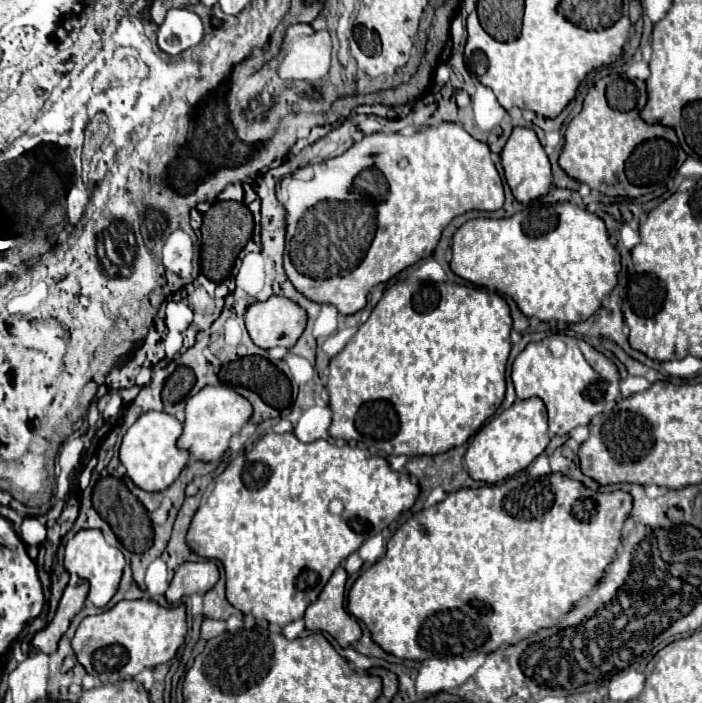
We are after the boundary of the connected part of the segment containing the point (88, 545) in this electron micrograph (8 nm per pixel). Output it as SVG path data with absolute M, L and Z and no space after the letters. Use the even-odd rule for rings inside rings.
M79 530L65 546L65 568L69 574L77 574L79 578L89 580L91 584L89 600L97 608L103 608L117 592L117 586L121 582L123 568L125 568L125 558L119 548L107 544L101 530Z

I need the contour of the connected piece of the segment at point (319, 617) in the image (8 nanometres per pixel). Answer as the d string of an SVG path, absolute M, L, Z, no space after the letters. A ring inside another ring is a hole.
M339 566L323 592L319 594L317 602L313 602L305 612L305 624L311 632L323 632L333 636L343 648L357 642L361 638L359 622L345 610L345 582L347 572Z

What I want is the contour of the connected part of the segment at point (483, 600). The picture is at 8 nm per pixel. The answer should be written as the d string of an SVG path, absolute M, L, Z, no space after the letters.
M521 472L519 476L513 476L501 484L493 486L481 486L481 488L461 488L457 492L447 494L443 502L429 510L421 510L415 514L409 522L405 522L389 540L387 554L375 562L369 570L365 570L357 582L349 590L349 612L355 618L361 618L361 622L367 624L371 630L373 640L385 650L395 654L397 658L407 658L407 660L427 660L433 656L439 658L451 658L451 656L469 656L469 654L479 654L479 652L493 652L499 646L509 646L517 644L519 640L525 640L533 636L537 630L549 628L557 624L561 616L571 612L583 596L589 594L589 590L599 582L603 576L605 568L613 562L615 550L621 544L621 530L623 522L629 516L633 506L633 498L629 492L615 490L615 492L595 492L581 484L579 480L571 480L565 474L553 472L541 478L531 478L529 474Z

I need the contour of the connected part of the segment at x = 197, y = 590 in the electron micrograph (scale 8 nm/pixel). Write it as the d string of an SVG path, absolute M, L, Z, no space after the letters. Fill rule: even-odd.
M183 562L165 592L167 602L179 602L183 596L191 594L205 594L211 590L219 580L219 568L215 562Z

